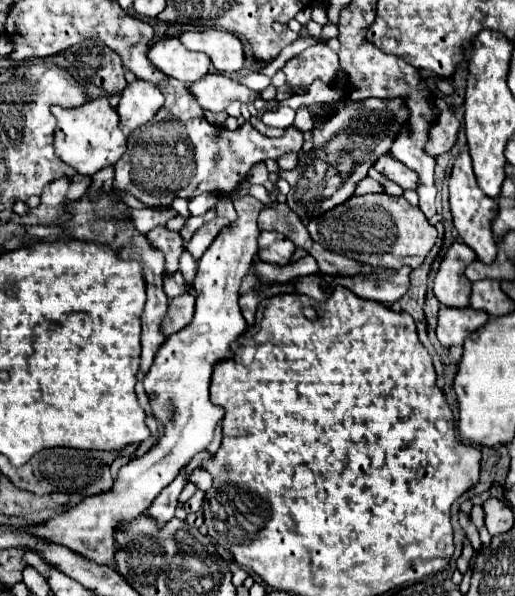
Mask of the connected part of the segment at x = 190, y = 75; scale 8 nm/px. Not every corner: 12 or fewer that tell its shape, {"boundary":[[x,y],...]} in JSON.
{"boundary":[[178,37],[160,39],[150,61],[168,77],[194,83],[210,59]]}

